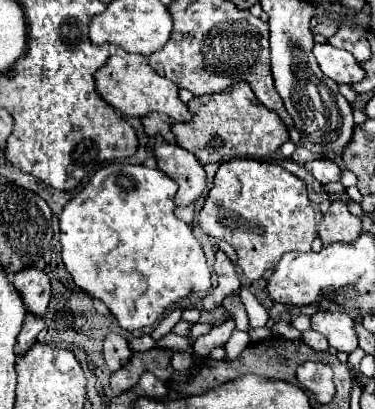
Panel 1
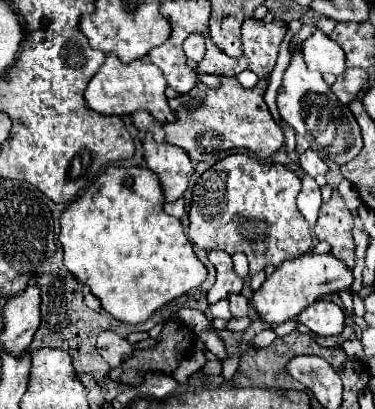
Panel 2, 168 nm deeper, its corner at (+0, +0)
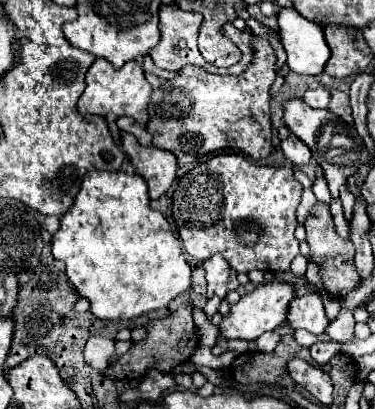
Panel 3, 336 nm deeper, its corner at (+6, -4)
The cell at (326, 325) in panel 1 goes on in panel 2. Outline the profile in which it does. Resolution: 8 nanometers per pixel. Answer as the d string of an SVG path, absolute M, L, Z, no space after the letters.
M319 300L299 314L299 322L319 336L339 336L345 328L343 310L331 300Z

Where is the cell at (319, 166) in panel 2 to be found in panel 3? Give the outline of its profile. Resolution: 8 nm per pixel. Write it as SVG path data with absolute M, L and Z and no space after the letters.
M289 134L285 140L281 140L281 148L293 164L307 164L311 160L311 150L295 134Z

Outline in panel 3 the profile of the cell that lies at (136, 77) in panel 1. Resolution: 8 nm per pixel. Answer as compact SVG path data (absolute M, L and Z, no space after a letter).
M97 58L91 64L89 72L87 72L87 82L85 84L87 84L85 92L81 94L81 98L77 102L77 110L81 114L131 116L137 124L141 124L141 126L147 124L147 120L149 120L147 104L149 104L149 98L151 98L151 84L145 80L143 68L141 68L141 64L137 60L127 62L123 68L115 70L109 60Z

